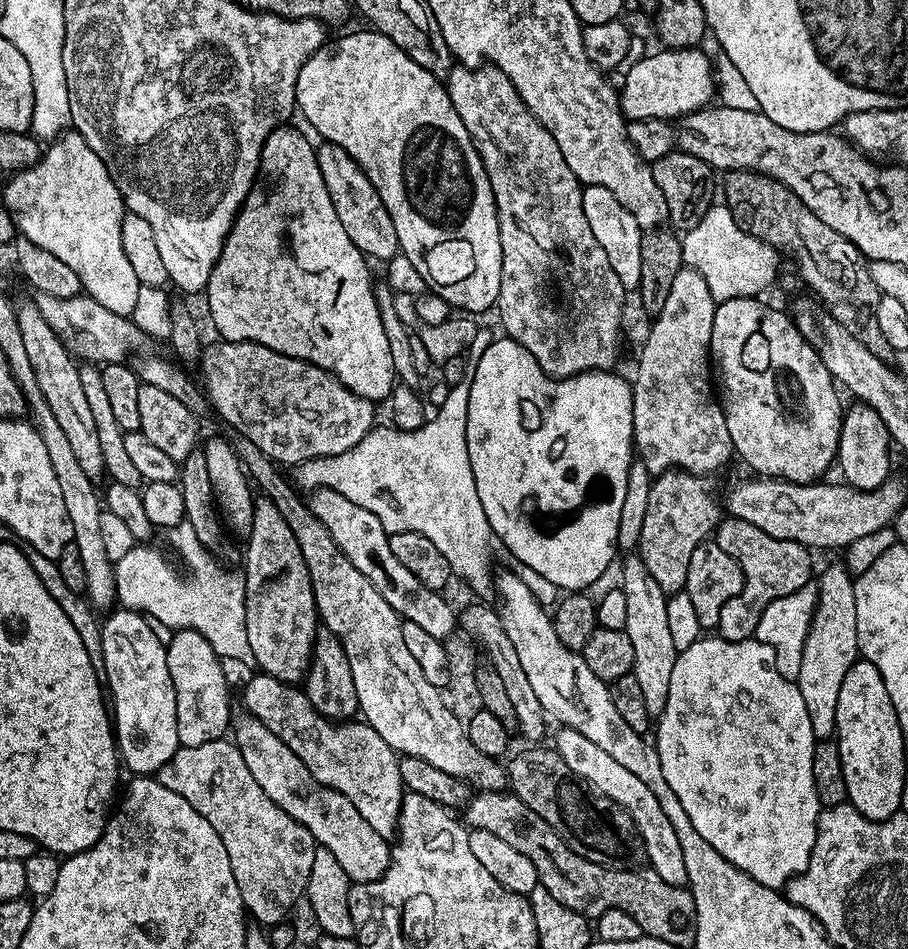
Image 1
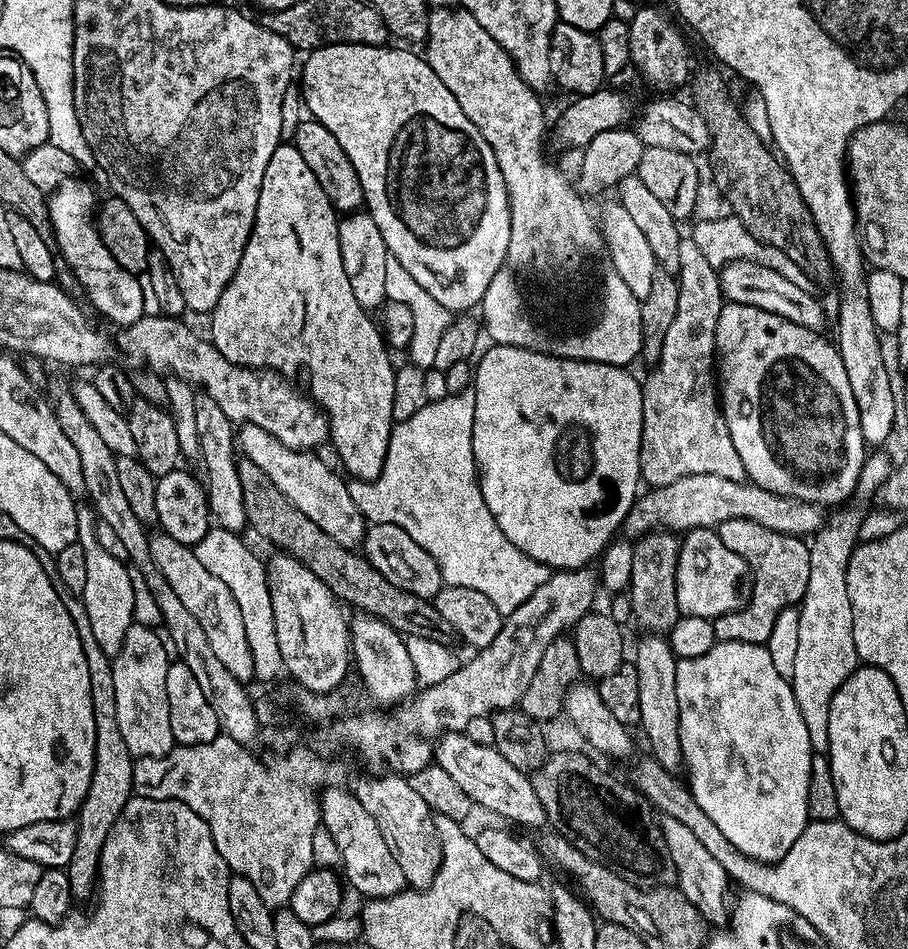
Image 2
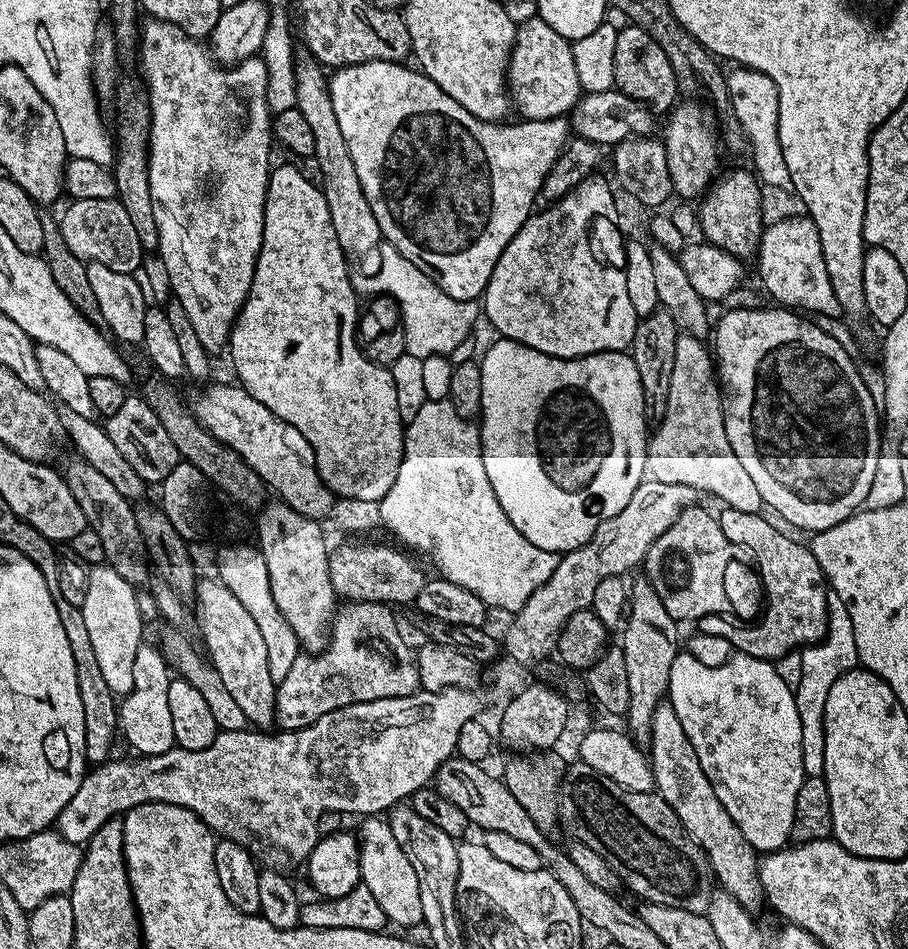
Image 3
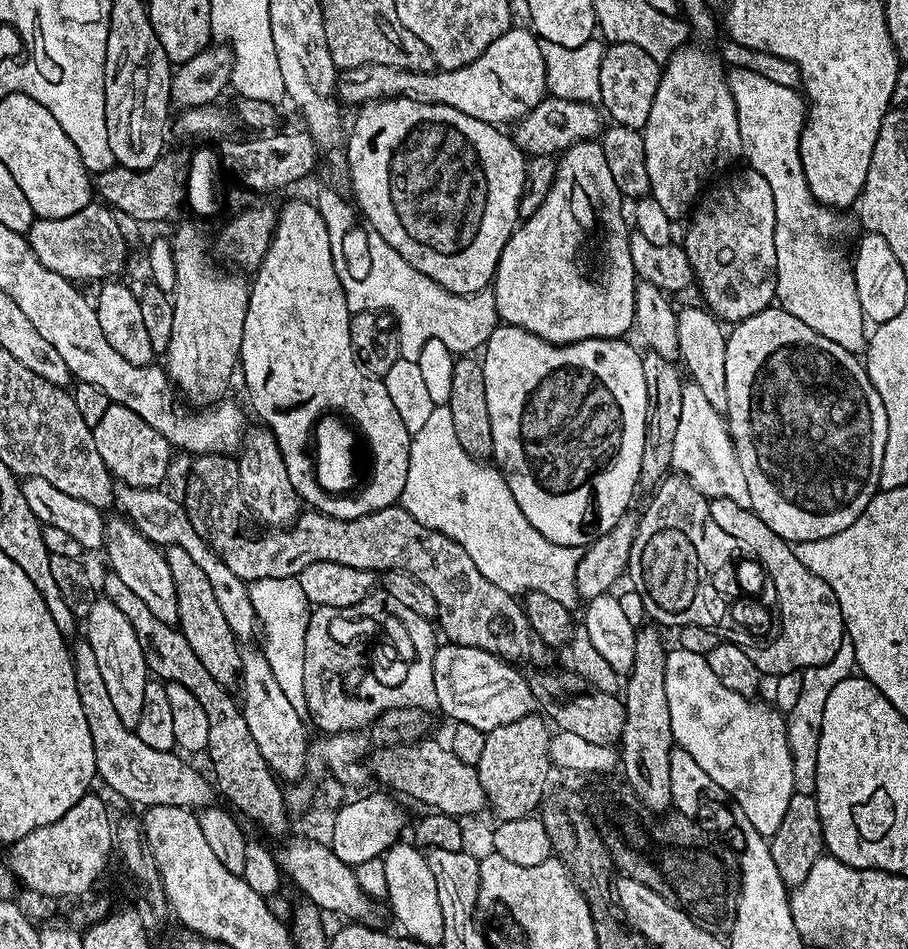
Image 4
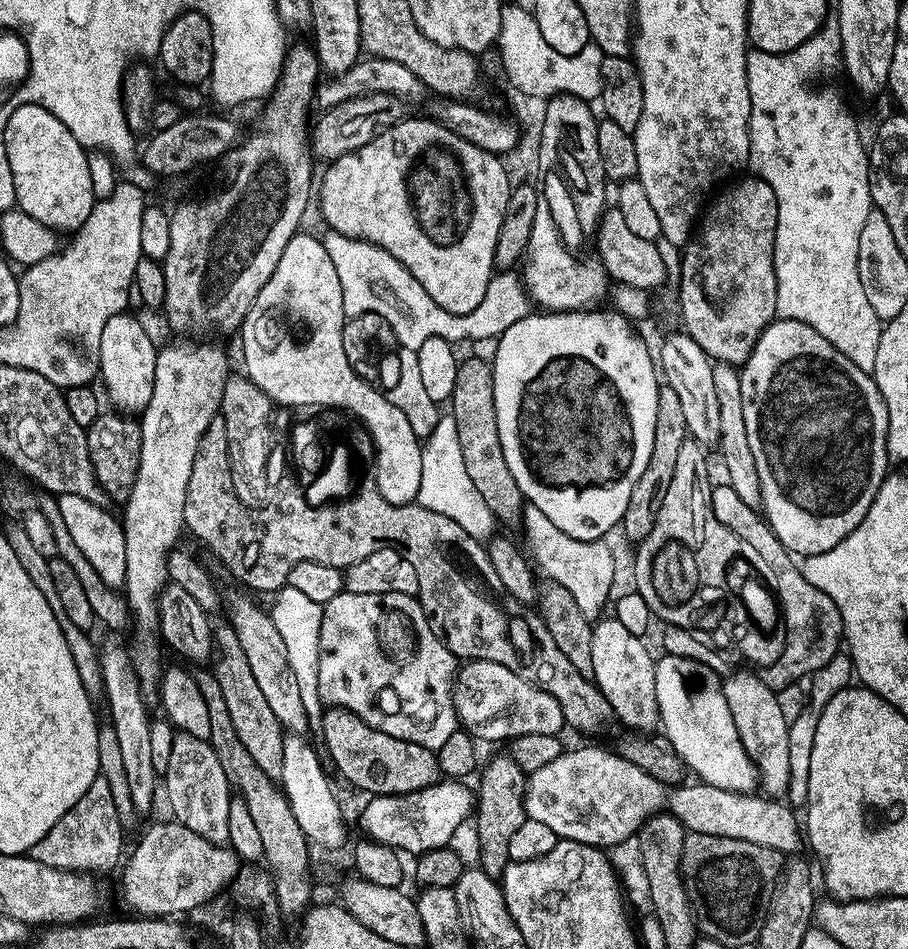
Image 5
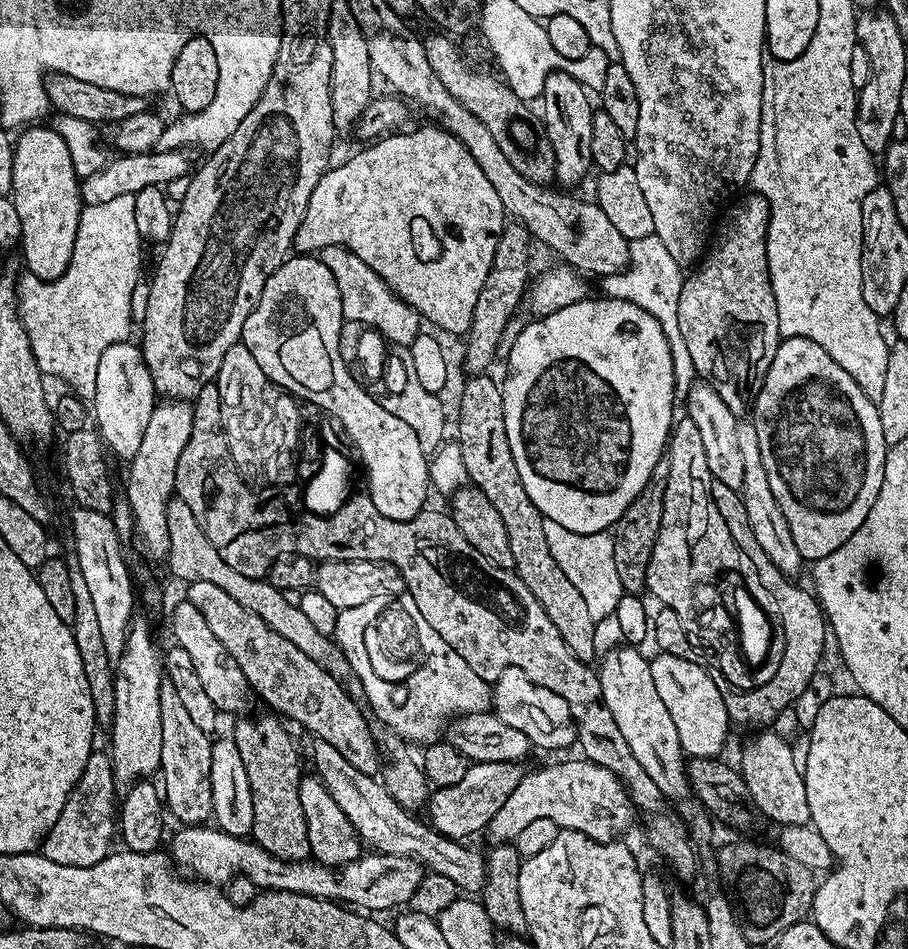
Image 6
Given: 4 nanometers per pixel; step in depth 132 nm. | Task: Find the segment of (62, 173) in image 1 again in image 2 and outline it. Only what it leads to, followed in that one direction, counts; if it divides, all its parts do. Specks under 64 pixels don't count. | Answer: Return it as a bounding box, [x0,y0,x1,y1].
[48,178,143,326]

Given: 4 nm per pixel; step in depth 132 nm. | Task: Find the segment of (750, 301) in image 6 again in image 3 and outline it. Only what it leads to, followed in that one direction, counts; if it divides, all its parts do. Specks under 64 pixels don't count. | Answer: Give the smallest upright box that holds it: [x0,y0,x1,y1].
[699,167,766,258]

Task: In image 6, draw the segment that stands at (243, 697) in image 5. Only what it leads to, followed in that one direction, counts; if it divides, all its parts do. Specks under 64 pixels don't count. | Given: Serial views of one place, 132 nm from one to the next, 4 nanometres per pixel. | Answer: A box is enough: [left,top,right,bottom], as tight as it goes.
[230,714,312,860]

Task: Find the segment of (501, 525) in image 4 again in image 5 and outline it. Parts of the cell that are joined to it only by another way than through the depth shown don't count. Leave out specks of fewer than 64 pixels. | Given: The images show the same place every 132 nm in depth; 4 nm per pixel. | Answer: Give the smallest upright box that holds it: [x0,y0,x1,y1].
[415,414,616,621]

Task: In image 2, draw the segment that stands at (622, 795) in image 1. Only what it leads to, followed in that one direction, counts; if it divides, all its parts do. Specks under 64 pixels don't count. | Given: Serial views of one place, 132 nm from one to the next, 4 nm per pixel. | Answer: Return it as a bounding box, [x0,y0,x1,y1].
[658,815,730,925]

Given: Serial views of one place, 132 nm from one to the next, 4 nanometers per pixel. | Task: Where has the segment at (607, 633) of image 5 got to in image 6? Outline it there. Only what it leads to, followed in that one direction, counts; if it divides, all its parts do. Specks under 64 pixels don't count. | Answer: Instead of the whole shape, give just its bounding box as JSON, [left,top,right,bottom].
[598,646,689,802]

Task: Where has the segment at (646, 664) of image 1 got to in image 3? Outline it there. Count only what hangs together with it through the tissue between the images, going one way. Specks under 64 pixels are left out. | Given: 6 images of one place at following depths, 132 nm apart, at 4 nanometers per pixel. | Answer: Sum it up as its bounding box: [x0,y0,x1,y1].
[646,702,762,910]

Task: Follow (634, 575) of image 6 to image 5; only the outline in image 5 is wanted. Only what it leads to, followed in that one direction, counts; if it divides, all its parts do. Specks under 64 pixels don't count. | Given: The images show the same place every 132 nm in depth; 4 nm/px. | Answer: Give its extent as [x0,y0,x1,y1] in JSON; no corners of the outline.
[622,387,689,542]

